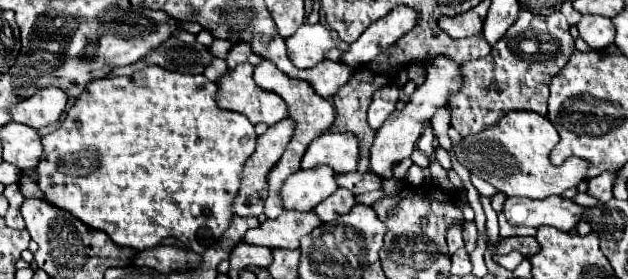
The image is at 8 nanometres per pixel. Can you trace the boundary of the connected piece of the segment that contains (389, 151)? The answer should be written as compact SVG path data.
M437 55L437 59L433 59L433 63L429 63L425 67L425 71L427 71L427 75L425 75L423 85L419 85L415 89L415 93L409 97L405 107L401 111L393 111L393 115L389 115L389 119L377 129L377 137L371 147L371 171L385 179L393 177L393 173L391 173L393 163L411 157L411 153L417 145L417 139L423 133L425 123L429 123L431 117L439 109L445 109L449 105L449 95L455 95L461 89L461 83L463 83L461 65L453 63L453 59L449 59L449 55Z

